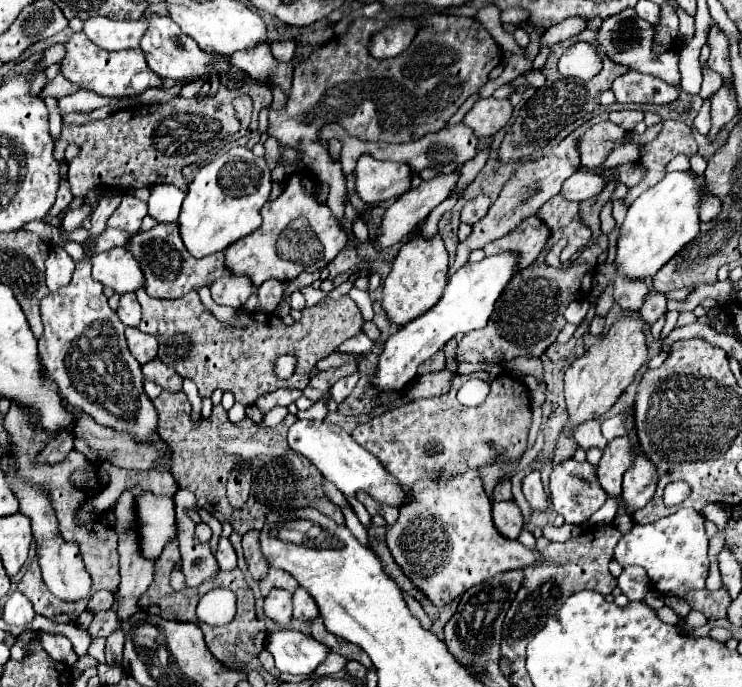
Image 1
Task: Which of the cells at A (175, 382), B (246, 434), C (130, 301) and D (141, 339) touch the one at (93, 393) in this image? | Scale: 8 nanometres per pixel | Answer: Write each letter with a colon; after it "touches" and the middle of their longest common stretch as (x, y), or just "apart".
A: touches (142, 372)
B: touches (156, 420)
C: touches (119, 318)
D: touches (129, 348)

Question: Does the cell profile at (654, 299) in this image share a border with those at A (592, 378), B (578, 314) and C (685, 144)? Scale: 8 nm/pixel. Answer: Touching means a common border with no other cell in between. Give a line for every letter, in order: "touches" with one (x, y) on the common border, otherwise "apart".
A: touches (642, 318)
B: apart
C: apart

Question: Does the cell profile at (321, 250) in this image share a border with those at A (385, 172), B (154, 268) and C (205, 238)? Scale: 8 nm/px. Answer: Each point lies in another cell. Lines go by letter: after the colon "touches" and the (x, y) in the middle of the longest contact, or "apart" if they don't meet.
A: apart
B: touches (227, 265)
C: touches (253, 231)

